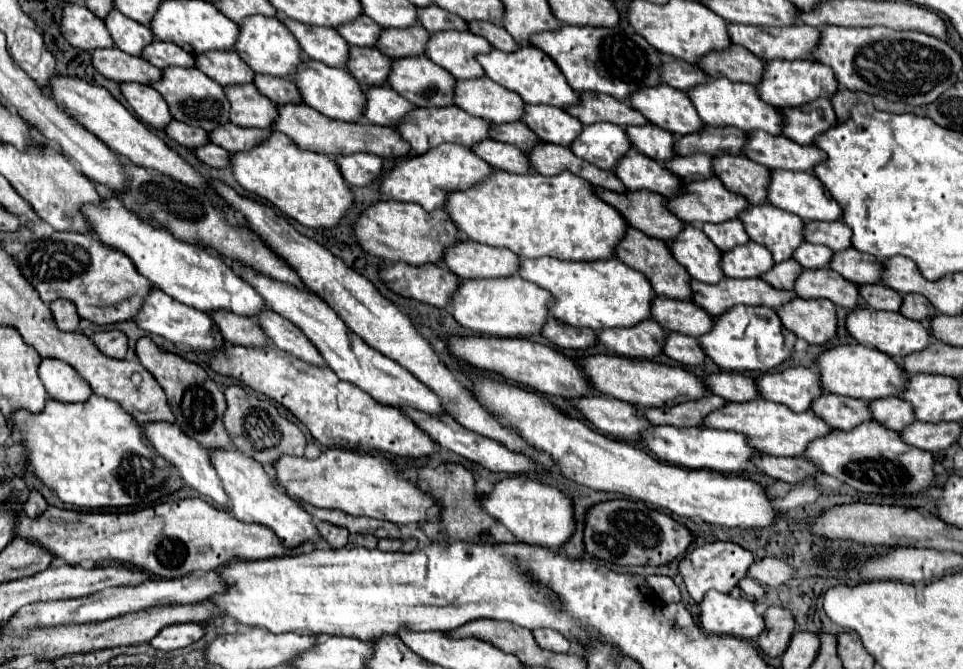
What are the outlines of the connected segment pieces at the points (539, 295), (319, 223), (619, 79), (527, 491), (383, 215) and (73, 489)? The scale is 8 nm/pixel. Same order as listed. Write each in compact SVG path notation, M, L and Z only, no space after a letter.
M519 275L497 277L497 279L463 279L457 291L451 295L449 309L455 321L475 333L493 335L493 337L527 337L539 333L543 321L547 321L547 301L549 293L529 281L523 281Z
M273 131L253 149L233 153L231 167L233 177L245 191L259 195L305 227L331 229L353 205L353 195L347 189L337 163L323 153L295 149L295 145L291 145L291 141L287 141L279 131Z
M561 25L555 31L543 31L543 33L535 33L529 37L529 45L541 49L543 53L547 53L557 67L561 69L561 73L565 75L567 83L571 85L571 89L579 91L599 91L605 95L611 95L615 99L627 99L631 91L635 89L643 89L643 87L655 87L661 83L659 77L659 61L661 61L661 53L657 49L651 49L651 45L647 45L647 41L643 41L643 37L637 37L637 33L631 27L589 27L589 25Z
M525 475L507 477L495 485L491 495L481 499L481 505L491 517L503 523L519 541L547 545L551 549L561 549L575 533L575 509L573 501L551 485L543 485Z
M377 201L375 205L367 207L359 219L355 219L353 235L365 253L381 257L385 261L403 261L409 265L441 263L443 249L459 239L459 231L455 231L455 225L447 217L445 209L427 213L421 205L399 201Z
M91 395L91 401L75 405L63 405L49 399L43 413L39 415L27 411L15 413L13 429L23 433L23 443L27 449L29 465L33 467L33 475L43 485L51 487L61 501L83 509L157 505L185 485L179 471L169 461L165 461L149 443L141 425L127 411L123 411L119 403L99 395Z

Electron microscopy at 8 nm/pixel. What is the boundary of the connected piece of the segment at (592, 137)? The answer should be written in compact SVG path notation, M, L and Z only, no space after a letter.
M611 123L585 125L579 137L571 143L571 151L579 159L607 171L613 171L619 157L623 157L629 149L631 143L627 141L625 131Z

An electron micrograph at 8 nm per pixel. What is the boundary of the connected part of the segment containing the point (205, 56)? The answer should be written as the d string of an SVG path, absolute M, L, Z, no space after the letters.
M205 51L195 55L195 69L201 69L219 85L251 83L255 75L235 51Z

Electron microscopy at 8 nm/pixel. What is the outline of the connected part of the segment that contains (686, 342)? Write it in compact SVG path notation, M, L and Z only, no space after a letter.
M677 331L665 333L663 353L667 357L671 357L673 361L679 361L679 363L685 363L685 365L697 365L705 359L703 349L699 349L697 339L683 335L683 333L677 333Z

